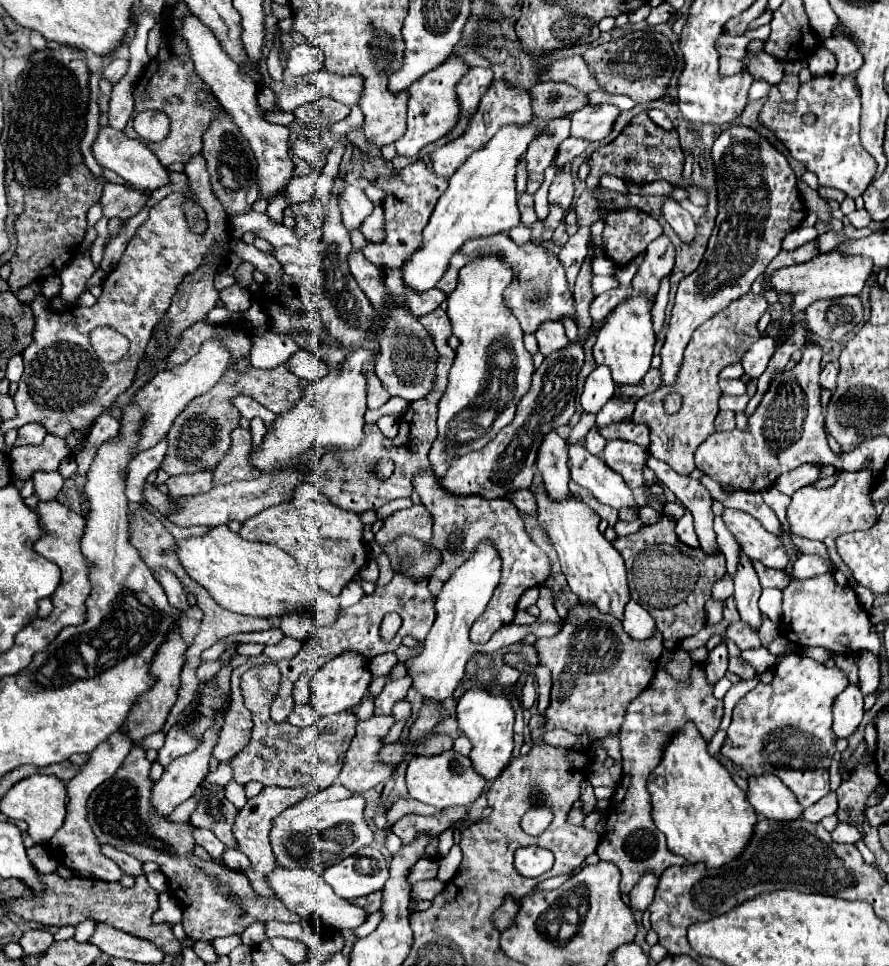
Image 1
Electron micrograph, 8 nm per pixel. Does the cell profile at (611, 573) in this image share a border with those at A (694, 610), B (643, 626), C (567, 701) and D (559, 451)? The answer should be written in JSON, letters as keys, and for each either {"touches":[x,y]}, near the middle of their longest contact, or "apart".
{"A":{"touches":[625,567]},"B":{"touches":[624,607]},"C":{"touches":[612,615]},"D":{"touches":[550,495]}}

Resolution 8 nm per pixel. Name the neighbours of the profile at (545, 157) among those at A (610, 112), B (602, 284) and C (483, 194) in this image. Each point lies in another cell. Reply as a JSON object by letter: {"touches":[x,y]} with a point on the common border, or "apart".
{"A":{"touches":[570,125]},"B":"apart","C":{"touches":[533,138]}}

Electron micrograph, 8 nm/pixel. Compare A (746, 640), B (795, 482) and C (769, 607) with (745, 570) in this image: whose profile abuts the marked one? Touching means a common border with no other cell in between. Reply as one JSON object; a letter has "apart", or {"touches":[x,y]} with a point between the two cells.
{"A":{"touches":[749,626]},"B":"apart","C":{"touches":[758,601]}}

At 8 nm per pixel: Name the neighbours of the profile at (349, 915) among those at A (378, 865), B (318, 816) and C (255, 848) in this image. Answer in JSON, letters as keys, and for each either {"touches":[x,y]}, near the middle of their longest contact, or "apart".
{"A":{"touches":[333,889]},"B":{"touches":[300,867]},"C":{"touches":[267,882]}}

